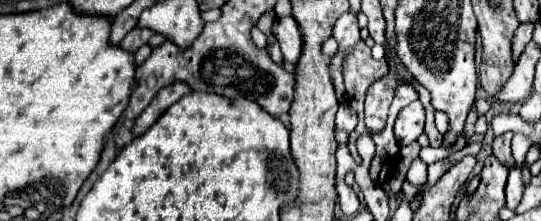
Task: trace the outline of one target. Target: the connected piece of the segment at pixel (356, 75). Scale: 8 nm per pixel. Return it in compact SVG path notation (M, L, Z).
M359 42L355 48L349 50L349 54L345 54L343 60L343 80L345 80L345 92L347 92L347 102L353 110L357 110L359 114L359 124L357 130L353 130L349 134L349 142L347 146L351 148L351 156L357 160L357 164L361 164L361 158L355 154L355 140L357 134L365 134L365 122L363 122L363 102L365 102L365 92L367 92L367 80L373 82L381 76L387 74L387 62L381 60L373 60L371 64L367 64L367 60L373 60L371 50Z

